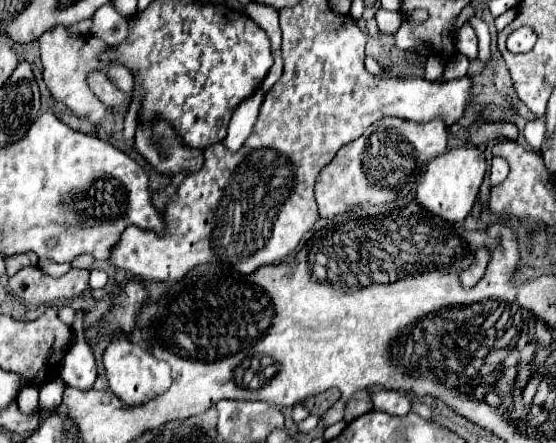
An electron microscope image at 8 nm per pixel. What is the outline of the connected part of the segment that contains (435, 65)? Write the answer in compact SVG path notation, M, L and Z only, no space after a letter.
M431 54L431 56L427 58L425 78L427 78L427 80L437 80L441 74L443 74L443 62L441 62L441 58L439 58L439 56Z

